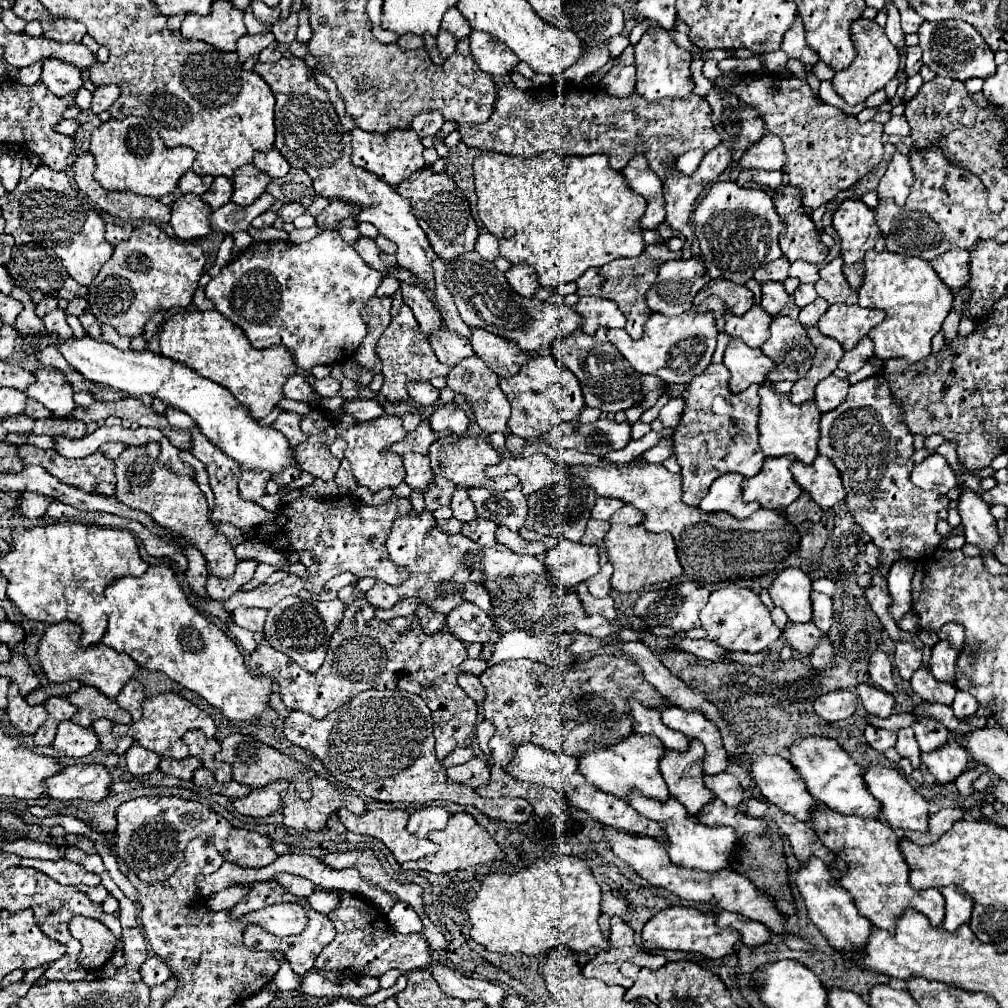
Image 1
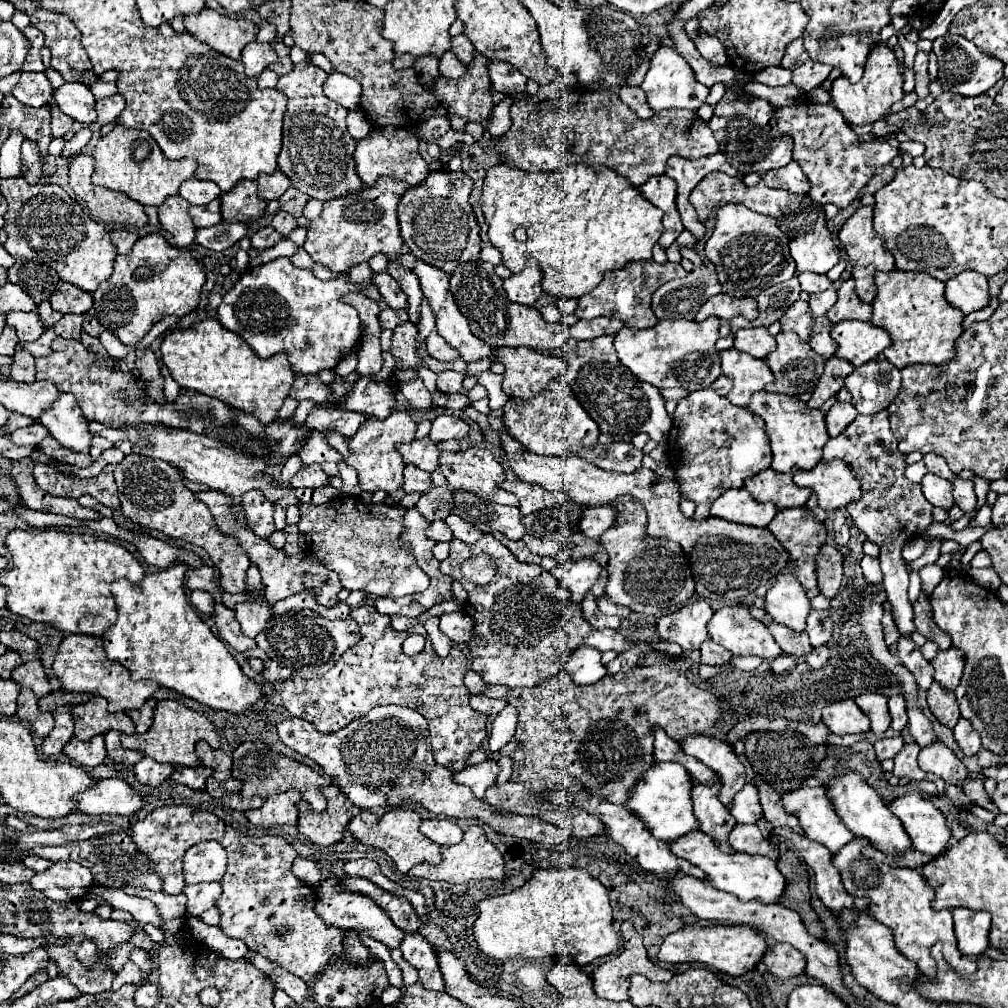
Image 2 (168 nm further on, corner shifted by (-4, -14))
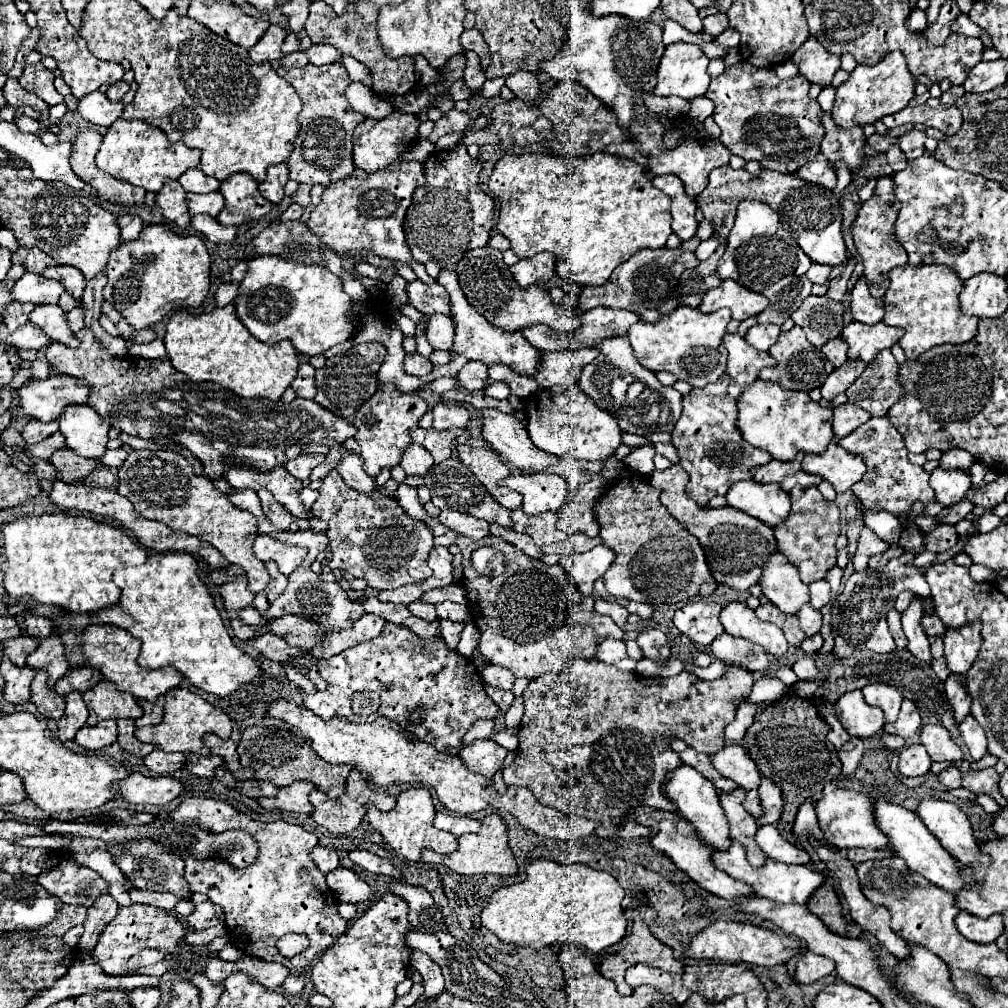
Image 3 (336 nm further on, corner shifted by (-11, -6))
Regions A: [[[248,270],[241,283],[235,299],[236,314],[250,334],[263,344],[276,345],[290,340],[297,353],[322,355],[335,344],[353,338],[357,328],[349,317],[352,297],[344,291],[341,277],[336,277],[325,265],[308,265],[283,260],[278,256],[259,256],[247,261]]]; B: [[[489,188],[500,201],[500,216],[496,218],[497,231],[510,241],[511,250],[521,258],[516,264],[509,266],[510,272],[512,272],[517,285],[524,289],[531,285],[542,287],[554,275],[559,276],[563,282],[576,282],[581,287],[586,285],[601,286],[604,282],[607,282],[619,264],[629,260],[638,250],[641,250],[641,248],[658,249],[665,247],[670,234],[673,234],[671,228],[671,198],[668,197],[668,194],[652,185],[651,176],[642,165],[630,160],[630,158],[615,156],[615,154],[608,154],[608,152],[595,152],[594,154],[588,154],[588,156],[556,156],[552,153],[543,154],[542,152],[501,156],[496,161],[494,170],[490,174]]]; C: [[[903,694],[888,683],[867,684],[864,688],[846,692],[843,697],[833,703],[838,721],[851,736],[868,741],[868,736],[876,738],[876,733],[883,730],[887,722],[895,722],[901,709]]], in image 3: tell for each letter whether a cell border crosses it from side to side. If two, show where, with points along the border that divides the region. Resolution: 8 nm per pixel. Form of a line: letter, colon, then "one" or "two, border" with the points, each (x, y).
A: one
B: two, border (521, 259), (530, 257), (538, 251), (549, 251), (555, 258), (555, 274)
C: two, border (861, 689), (864, 700), (869, 705), (874, 705), (883, 712), (885, 722)

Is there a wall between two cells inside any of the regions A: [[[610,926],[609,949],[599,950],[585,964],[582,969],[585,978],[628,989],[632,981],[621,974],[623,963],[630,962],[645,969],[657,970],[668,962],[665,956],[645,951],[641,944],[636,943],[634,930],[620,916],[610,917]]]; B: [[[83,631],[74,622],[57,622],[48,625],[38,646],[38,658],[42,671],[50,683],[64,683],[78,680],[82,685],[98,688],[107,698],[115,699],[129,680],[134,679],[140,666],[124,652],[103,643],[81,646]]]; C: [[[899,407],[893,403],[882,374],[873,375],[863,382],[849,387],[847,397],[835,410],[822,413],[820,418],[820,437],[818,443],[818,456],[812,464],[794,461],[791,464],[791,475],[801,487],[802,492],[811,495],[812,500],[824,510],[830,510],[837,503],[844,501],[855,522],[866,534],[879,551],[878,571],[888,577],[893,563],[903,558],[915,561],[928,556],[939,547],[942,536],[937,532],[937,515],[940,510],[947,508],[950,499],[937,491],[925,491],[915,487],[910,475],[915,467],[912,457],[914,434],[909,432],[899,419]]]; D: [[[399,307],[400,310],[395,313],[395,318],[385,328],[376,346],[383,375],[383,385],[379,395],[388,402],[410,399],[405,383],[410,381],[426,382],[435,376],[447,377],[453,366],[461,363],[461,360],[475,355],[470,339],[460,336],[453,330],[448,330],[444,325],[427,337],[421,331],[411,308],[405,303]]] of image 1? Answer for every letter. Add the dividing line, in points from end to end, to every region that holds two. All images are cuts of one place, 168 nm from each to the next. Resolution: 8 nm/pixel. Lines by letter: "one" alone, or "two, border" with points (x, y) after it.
A: one
B: one
C: two, border (818, 455), (822, 454), (828, 457), (838, 470), (842, 486), (846, 492), (844, 500)
D: two, border (428, 337), (428, 343), (434, 355), (443, 363), (452, 366)

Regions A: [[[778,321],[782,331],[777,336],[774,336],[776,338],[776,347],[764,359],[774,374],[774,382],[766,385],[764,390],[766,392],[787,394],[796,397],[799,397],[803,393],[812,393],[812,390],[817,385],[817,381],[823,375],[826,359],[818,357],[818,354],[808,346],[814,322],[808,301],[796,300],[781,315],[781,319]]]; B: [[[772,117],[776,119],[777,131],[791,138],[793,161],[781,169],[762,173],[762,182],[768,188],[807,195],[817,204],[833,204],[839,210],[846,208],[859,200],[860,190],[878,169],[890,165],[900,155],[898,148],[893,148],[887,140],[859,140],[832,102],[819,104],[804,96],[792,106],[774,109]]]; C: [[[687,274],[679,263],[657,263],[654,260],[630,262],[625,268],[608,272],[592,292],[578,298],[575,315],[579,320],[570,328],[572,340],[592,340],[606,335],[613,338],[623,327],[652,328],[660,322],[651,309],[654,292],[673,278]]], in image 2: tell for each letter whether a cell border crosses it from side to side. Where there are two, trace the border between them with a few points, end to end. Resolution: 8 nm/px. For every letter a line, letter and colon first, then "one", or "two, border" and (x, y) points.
A: two, border (782, 331), (792, 331), (807, 343)
B: two, border (793, 161), (800, 167), (809, 183), (809, 189), (806, 194)
C: two, border (579, 319), (590, 319), (606, 315), (620, 319), (626, 326)

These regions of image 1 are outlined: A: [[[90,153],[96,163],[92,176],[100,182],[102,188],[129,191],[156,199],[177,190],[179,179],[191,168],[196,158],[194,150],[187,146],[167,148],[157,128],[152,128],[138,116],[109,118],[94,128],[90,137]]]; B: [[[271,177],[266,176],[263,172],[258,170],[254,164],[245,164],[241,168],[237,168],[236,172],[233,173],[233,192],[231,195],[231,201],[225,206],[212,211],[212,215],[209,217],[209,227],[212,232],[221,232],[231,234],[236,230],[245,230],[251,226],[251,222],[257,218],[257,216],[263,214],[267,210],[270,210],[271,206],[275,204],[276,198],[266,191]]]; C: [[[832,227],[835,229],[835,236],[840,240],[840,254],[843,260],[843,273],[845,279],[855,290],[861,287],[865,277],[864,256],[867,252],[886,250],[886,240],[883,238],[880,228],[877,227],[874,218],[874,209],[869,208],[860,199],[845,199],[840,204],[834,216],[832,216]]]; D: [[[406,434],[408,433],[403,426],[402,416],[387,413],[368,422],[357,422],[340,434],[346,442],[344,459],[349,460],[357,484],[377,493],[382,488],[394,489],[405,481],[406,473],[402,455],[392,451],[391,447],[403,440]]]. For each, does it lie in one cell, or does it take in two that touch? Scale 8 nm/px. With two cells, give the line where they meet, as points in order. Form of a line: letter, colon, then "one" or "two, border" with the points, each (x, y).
A: one
B: two, border (265, 192), (248, 205), (240, 205), (232, 201)
C: one
D: one

